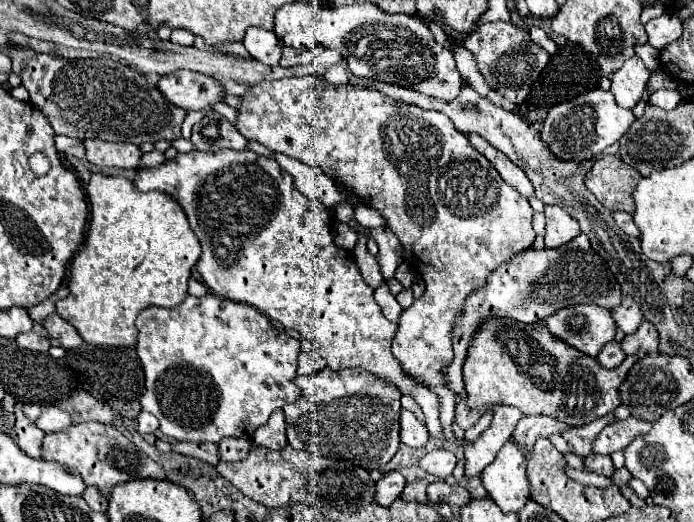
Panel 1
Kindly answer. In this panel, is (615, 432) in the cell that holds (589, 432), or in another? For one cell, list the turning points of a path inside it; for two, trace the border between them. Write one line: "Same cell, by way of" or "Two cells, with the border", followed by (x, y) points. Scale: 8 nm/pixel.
Two cells, with the border (593, 452), (593, 440), (596, 440), (596, 437), (602, 432), (602, 429), (604, 429), (604, 427), (607, 427), (610, 423), (613, 423), (617, 420)

